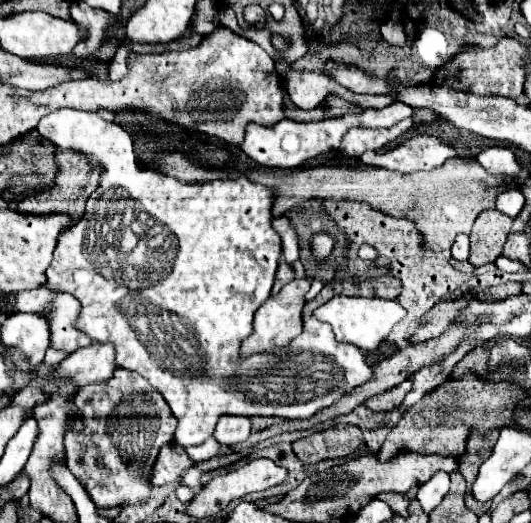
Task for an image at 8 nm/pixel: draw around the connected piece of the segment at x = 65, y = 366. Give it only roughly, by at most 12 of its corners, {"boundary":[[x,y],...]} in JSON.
{"boundary":[[93,343],[53,367],[75,387],[113,377],[115,351]]}

